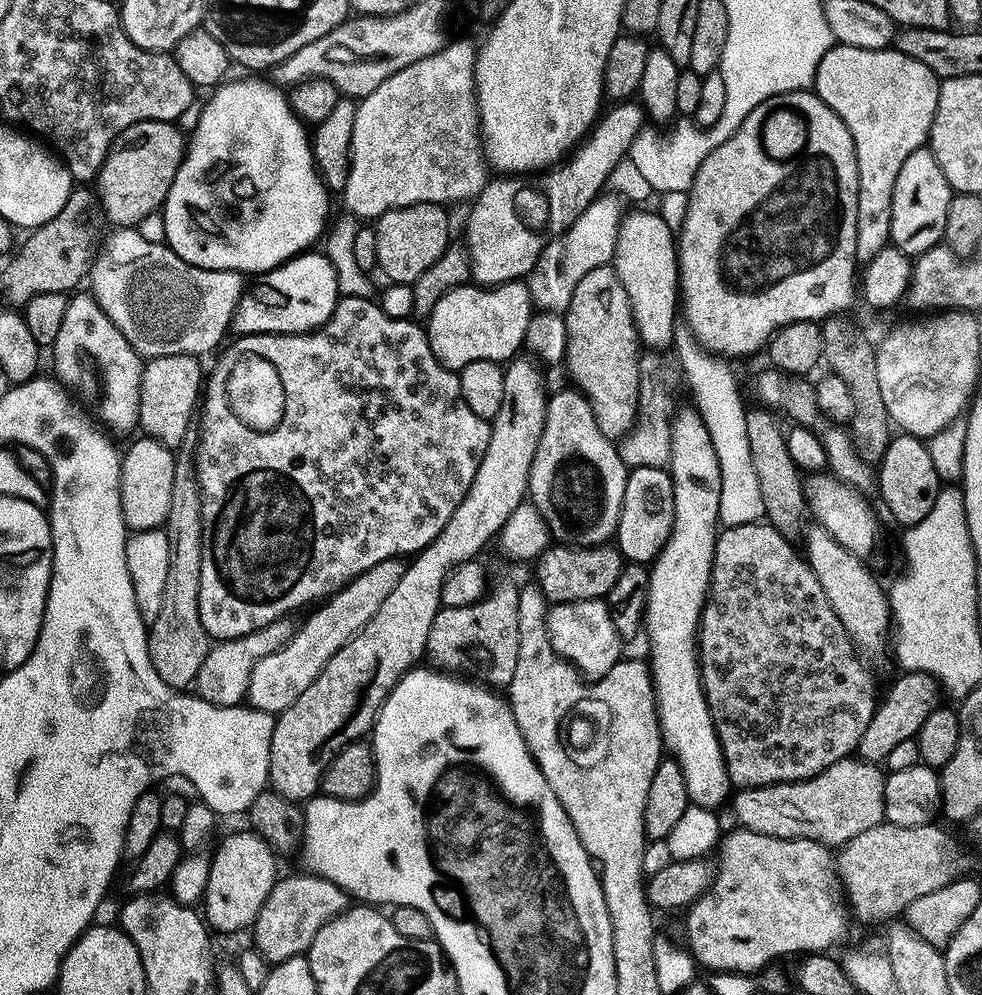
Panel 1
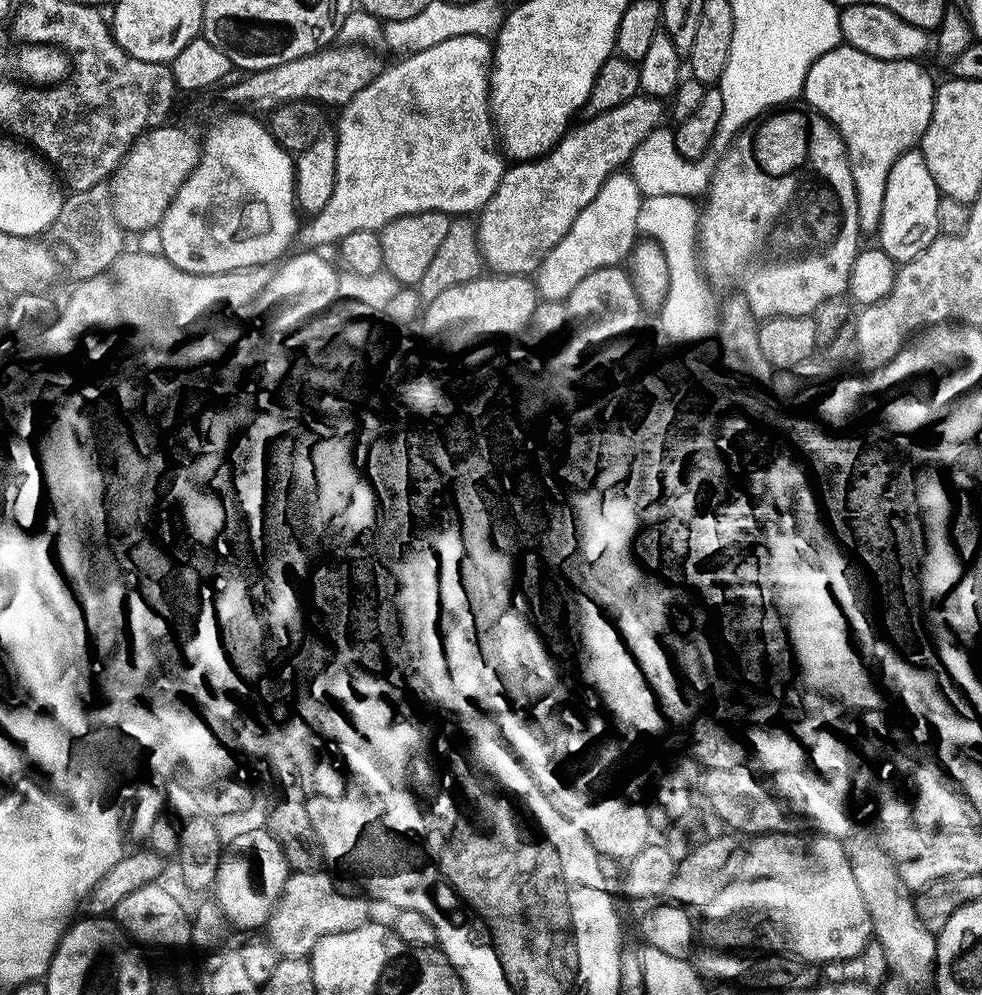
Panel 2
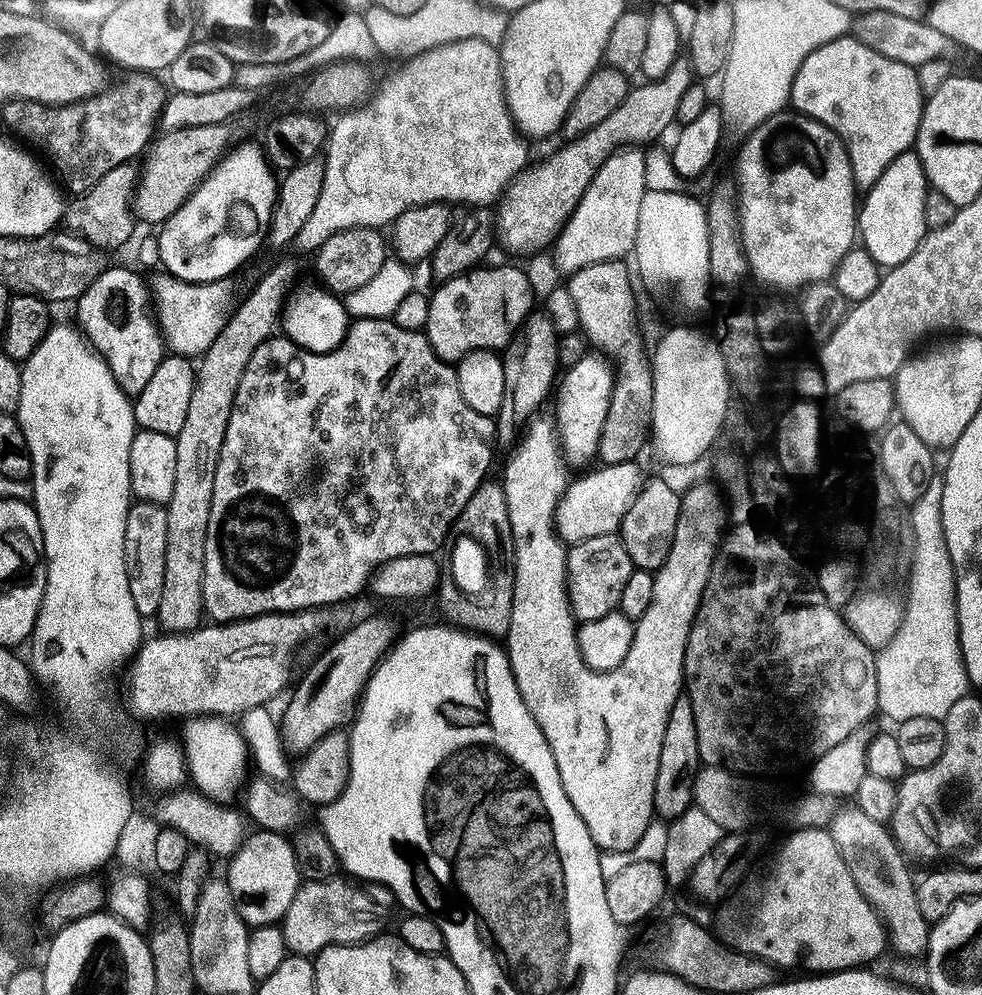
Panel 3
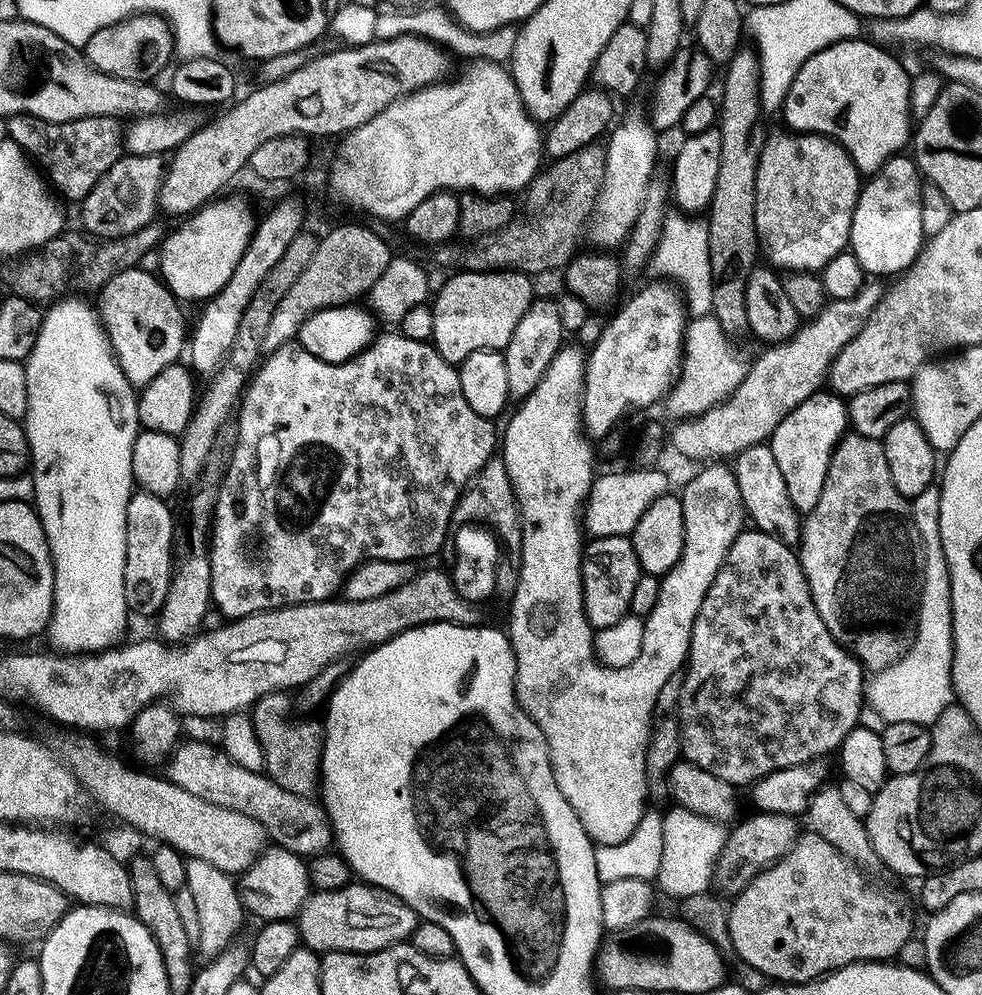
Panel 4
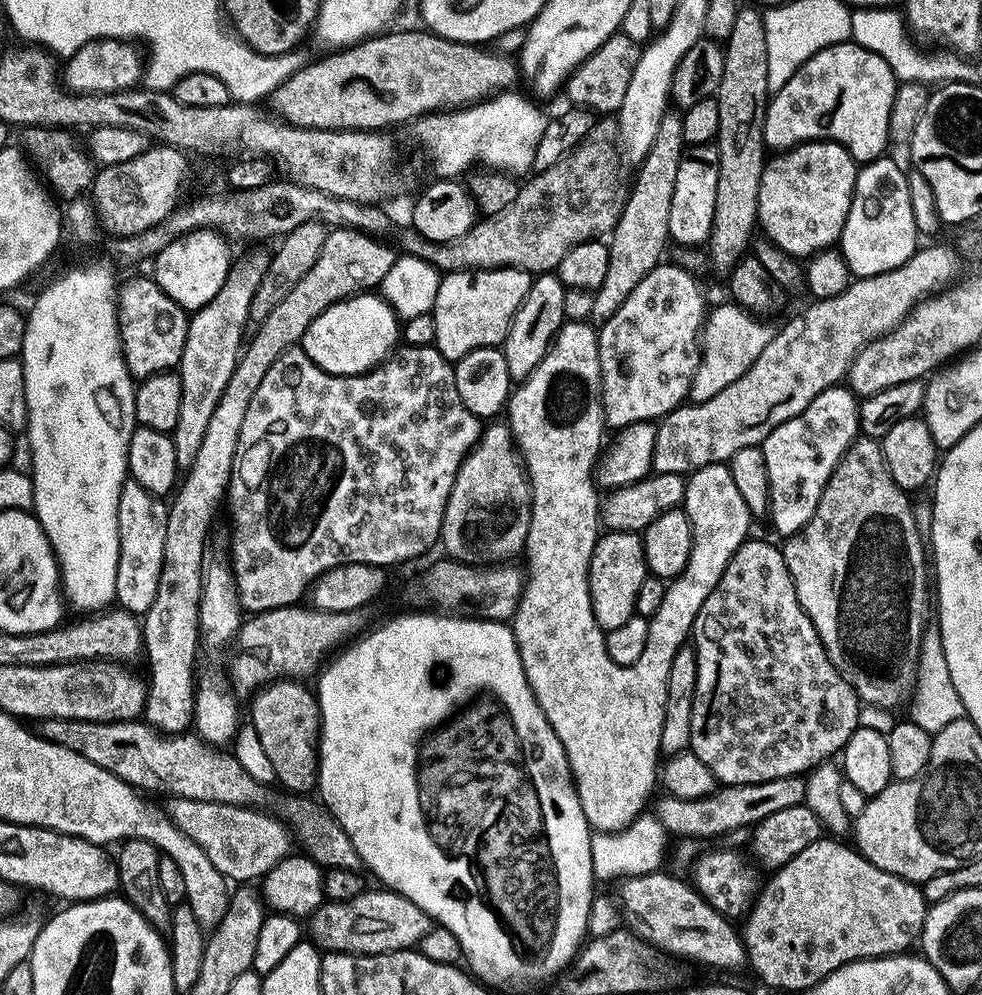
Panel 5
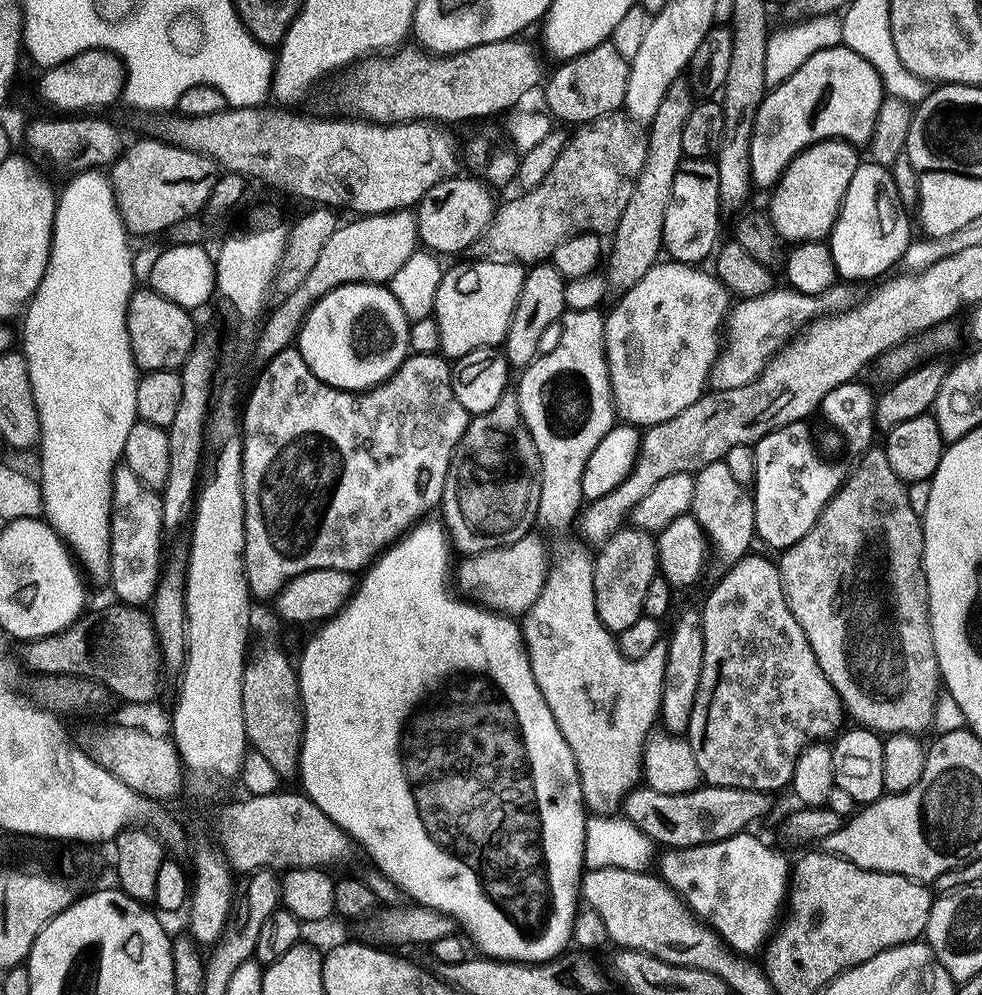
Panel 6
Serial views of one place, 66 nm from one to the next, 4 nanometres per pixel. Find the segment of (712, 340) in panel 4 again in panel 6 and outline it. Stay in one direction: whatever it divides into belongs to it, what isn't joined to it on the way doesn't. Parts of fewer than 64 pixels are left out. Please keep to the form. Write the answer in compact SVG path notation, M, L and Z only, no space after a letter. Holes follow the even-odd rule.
M837 282L820 295L806 295L787 286L778 286L764 295L737 301L726 317L726 343L712 367L711 387L720 391L748 385L797 332L824 315L852 308L860 298L855 288L851 283Z

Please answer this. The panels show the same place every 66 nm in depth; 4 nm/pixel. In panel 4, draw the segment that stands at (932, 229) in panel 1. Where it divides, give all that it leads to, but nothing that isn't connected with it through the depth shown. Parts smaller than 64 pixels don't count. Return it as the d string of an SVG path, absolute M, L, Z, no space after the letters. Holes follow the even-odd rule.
M897 154L891 156L878 171L871 173L861 187L850 230L850 250L856 255L869 277L880 278L876 276L892 275L895 277L911 268L912 263L919 256L921 248L926 243L926 235L922 228L921 185L922 177L919 168L916 167L915 159L908 154Z

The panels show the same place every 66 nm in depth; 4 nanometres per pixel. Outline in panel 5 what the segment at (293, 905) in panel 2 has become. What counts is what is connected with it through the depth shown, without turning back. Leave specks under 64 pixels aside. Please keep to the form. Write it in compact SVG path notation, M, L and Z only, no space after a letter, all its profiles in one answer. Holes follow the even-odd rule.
M391 890L358 893L352 900L328 900L310 917L315 943L333 952L353 952L355 956L373 956L383 952L402 952L419 945L421 938L434 926L410 898Z

